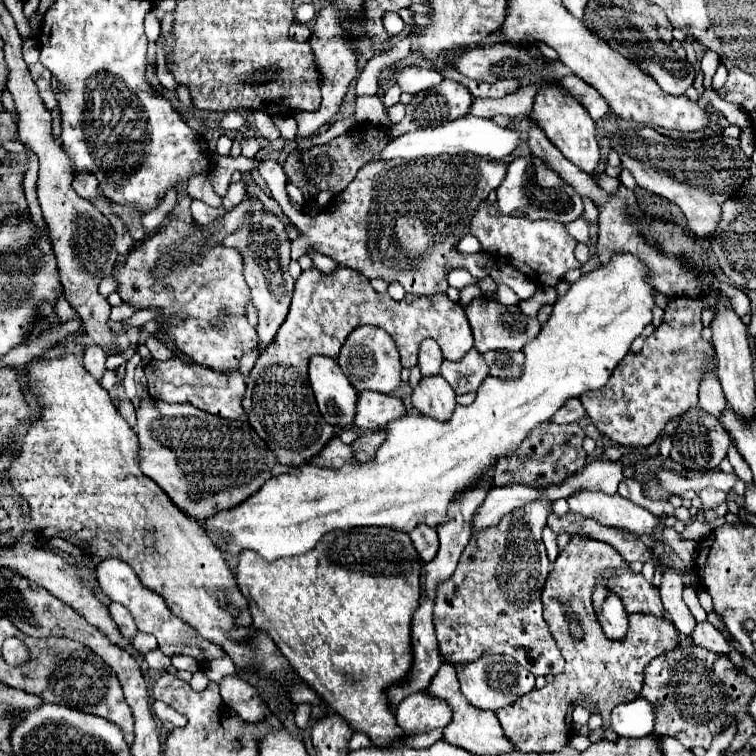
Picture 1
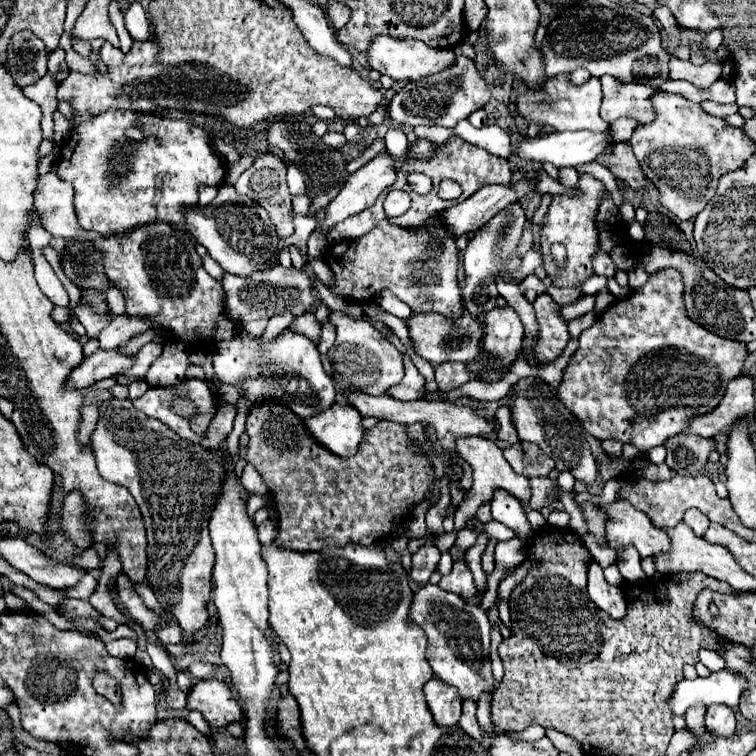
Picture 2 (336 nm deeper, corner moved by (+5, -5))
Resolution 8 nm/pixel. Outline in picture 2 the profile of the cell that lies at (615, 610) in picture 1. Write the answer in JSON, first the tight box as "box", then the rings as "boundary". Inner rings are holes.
{"box":[587,560,627,620],"boundary":[[[591,560],[589,566],[589,580],[587,580],[587,592],[589,598],[601,608],[605,610],[611,618],[619,620],[625,616],[627,612],[627,600],[625,600],[625,592],[619,586],[611,586],[605,582],[603,578],[603,568]]]}

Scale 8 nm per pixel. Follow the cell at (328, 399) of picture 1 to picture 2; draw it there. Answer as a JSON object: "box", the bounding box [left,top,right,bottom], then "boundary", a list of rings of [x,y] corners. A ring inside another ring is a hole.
{"box":[213,330,335,418],"boundary":[[[239,330],[231,340],[221,340],[215,344],[213,368],[223,384],[241,384],[247,414],[253,406],[271,400],[287,404],[287,408],[291,408],[297,416],[307,418],[331,408],[335,402],[335,384],[321,366],[317,344],[293,330],[283,330],[265,344],[261,338],[251,338],[245,330]]]}

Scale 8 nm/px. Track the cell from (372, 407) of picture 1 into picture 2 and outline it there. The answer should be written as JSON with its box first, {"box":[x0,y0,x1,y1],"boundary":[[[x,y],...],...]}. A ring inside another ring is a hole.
{"box":[303,404,363,458],"boundary":[[[333,404],[327,412],[305,418],[303,424],[317,444],[327,448],[335,456],[349,458],[357,452],[363,438],[361,420],[363,418],[353,406]]]}

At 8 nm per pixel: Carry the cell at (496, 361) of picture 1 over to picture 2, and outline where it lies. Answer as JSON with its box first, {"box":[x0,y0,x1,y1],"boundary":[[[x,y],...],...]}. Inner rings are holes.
{"box":[511,378,597,484],"boundary":[[[525,378],[519,380],[513,390],[517,392],[511,412],[515,420],[515,428],[519,434],[519,440],[537,444],[551,460],[555,460],[555,468],[559,472],[571,472],[575,480],[591,484],[597,480],[597,462],[591,456],[591,448],[587,444],[587,434],[583,432],[583,426],[577,418],[557,400],[555,390],[543,382],[541,378]]]}

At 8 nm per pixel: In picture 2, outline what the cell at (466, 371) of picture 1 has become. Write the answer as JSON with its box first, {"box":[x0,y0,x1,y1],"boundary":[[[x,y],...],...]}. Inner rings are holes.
{"box":[435,362,469,392],"boundary":[[[445,362],[437,366],[435,380],[441,392],[449,392],[449,390],[463,386],[469,380],[469,372],[463,363]]]}

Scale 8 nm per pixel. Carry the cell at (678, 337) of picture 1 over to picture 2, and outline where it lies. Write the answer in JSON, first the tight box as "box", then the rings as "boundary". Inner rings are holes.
{"box":[557,268,747,454],"boundary":[[[669,268],[655,272],[649,276],[645,286],[635,288],[623,300],[613,302],[597,316],[595,324],[579,336],[579,350],[569,358],[557,396],[597,440],[617,438],[621,442],[635,444],[639,452],[647,454],[653,446],[659,446],[663,440],[683,432],[687,420],[693,416],[711,412],[719,400],[723,400],[729,380],[743,372],[747,348],[739,342],[719,338],[687,318],[683,290],[683,278],[677,270]]]}

